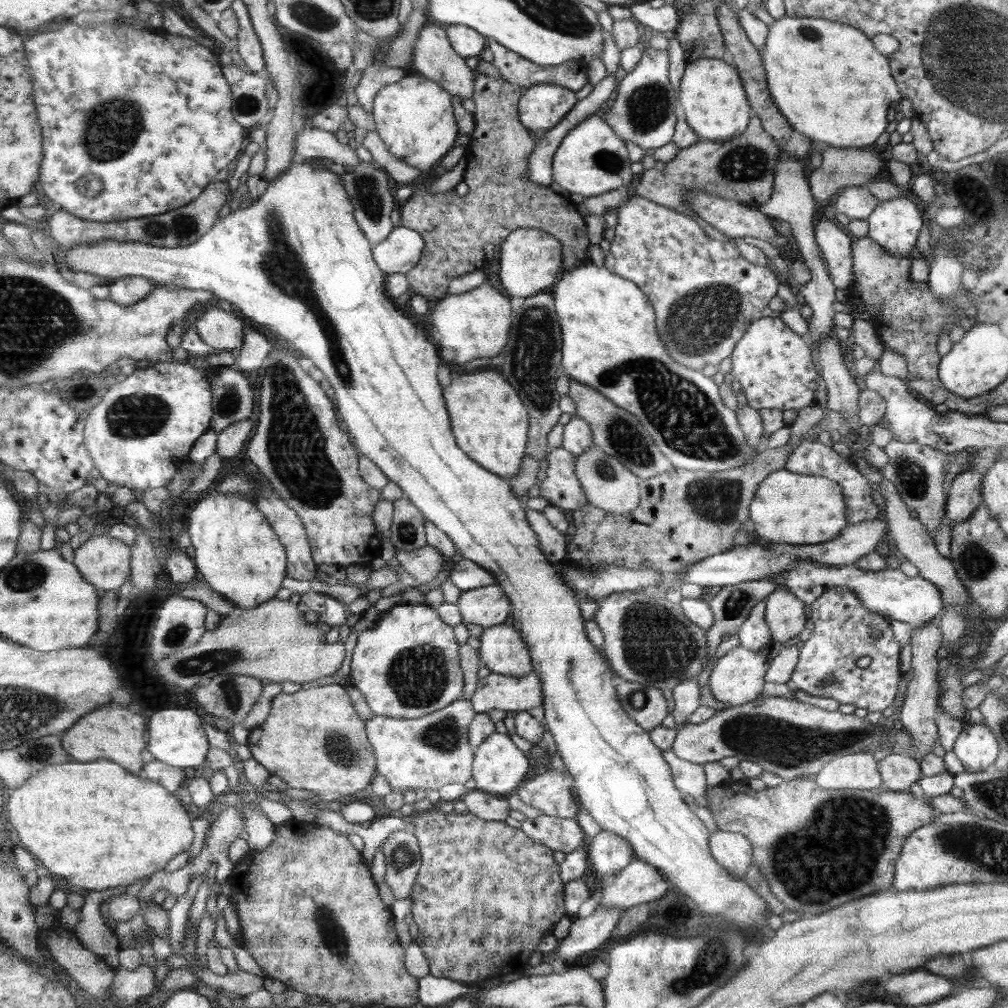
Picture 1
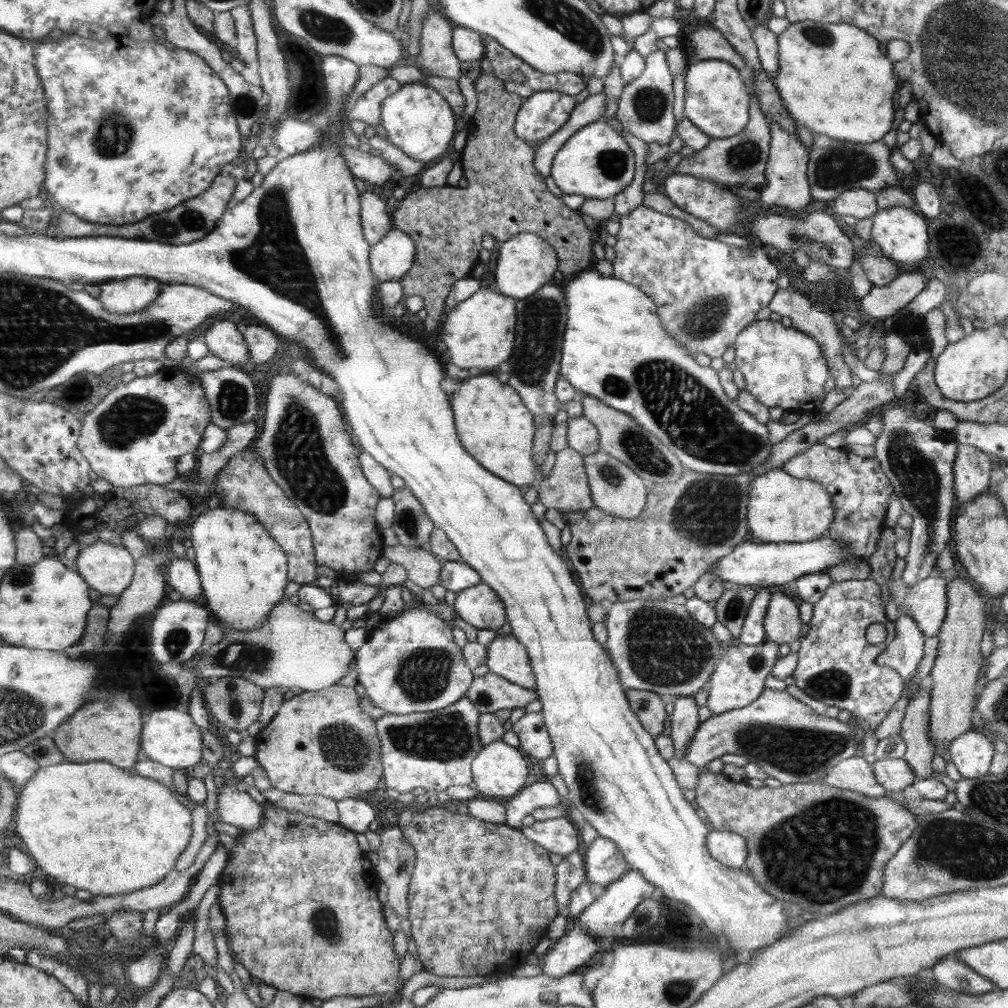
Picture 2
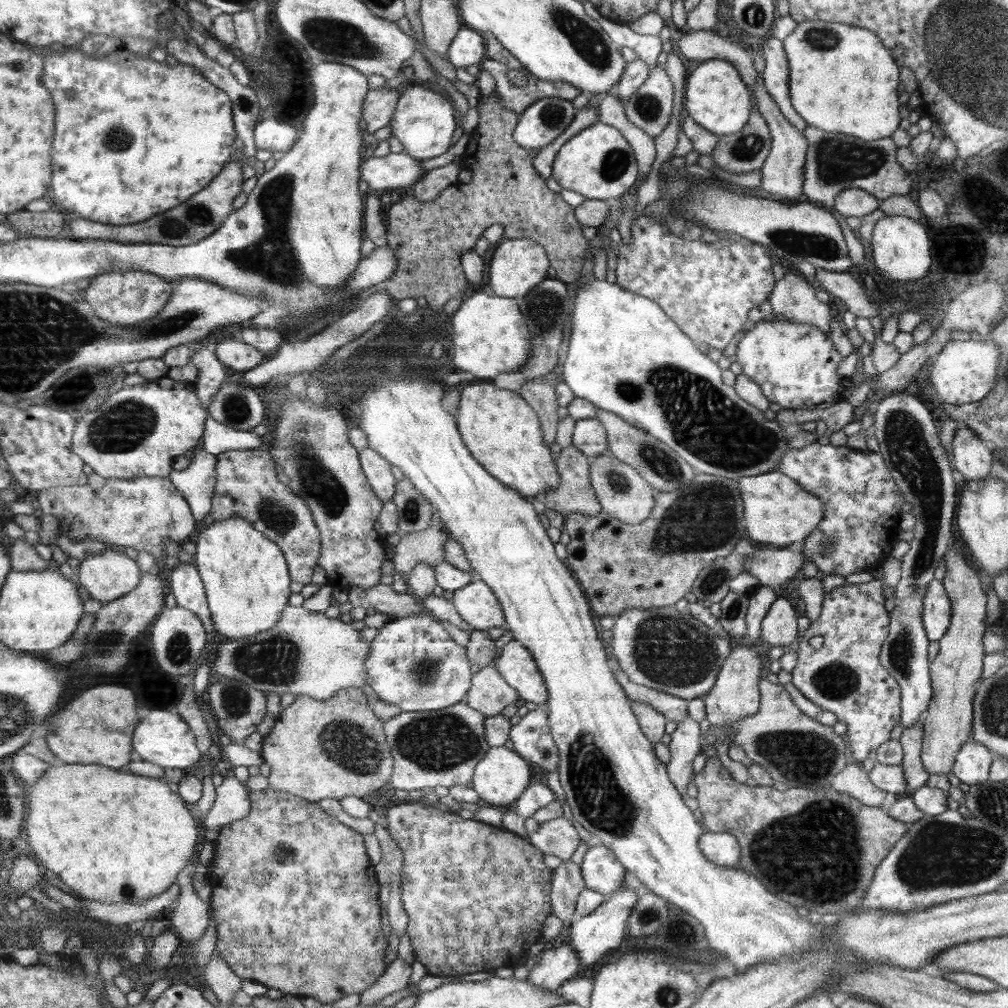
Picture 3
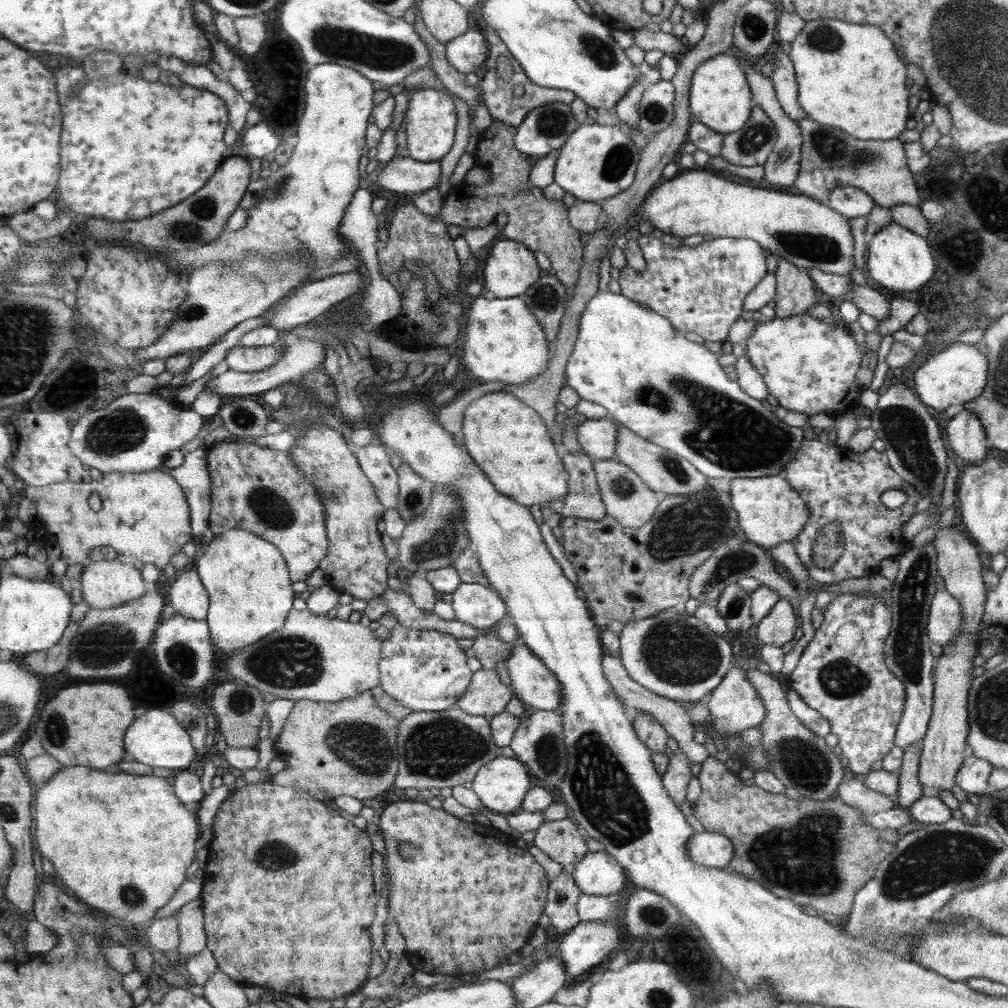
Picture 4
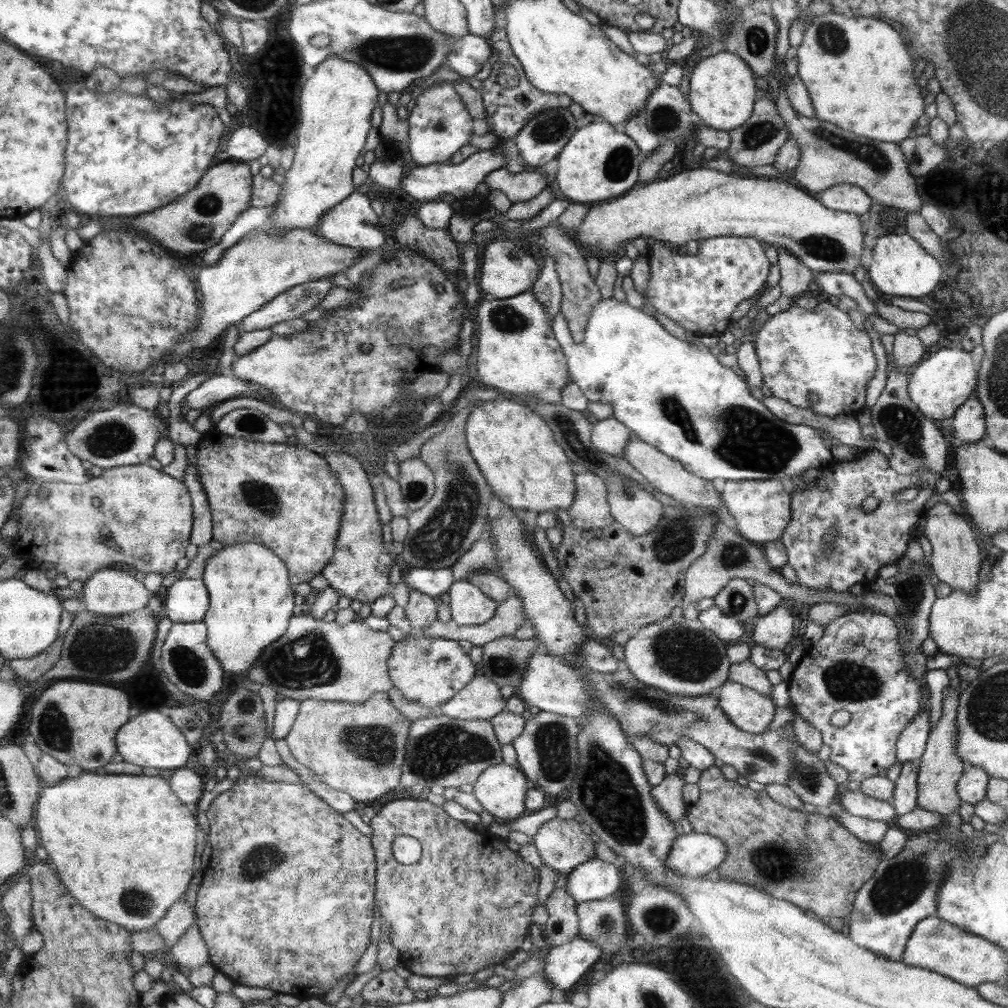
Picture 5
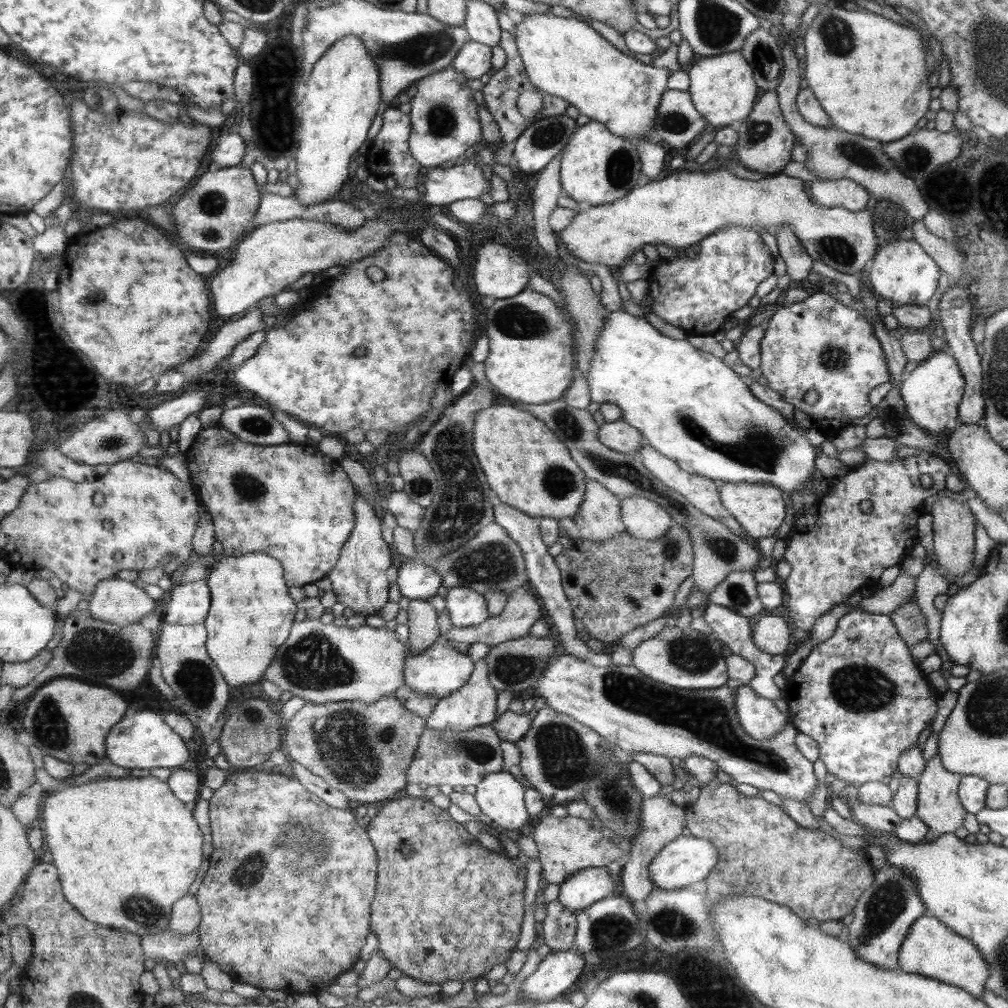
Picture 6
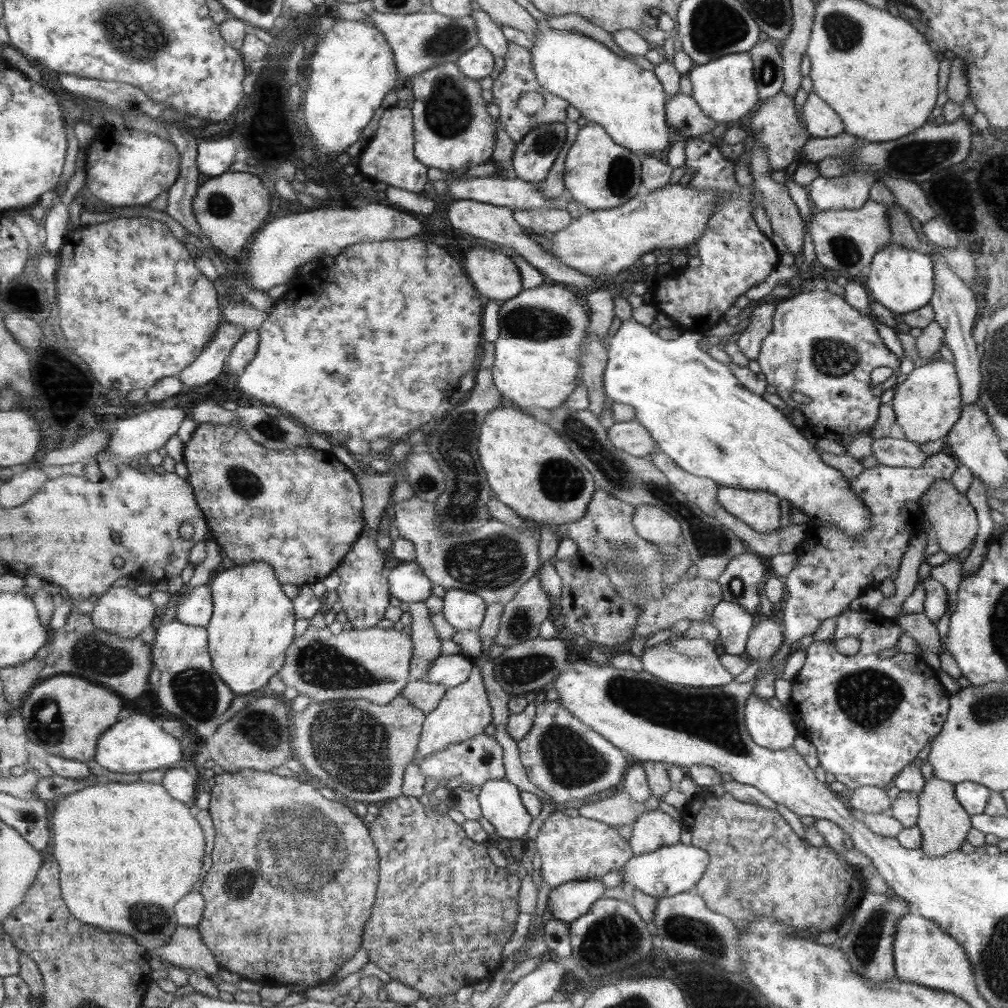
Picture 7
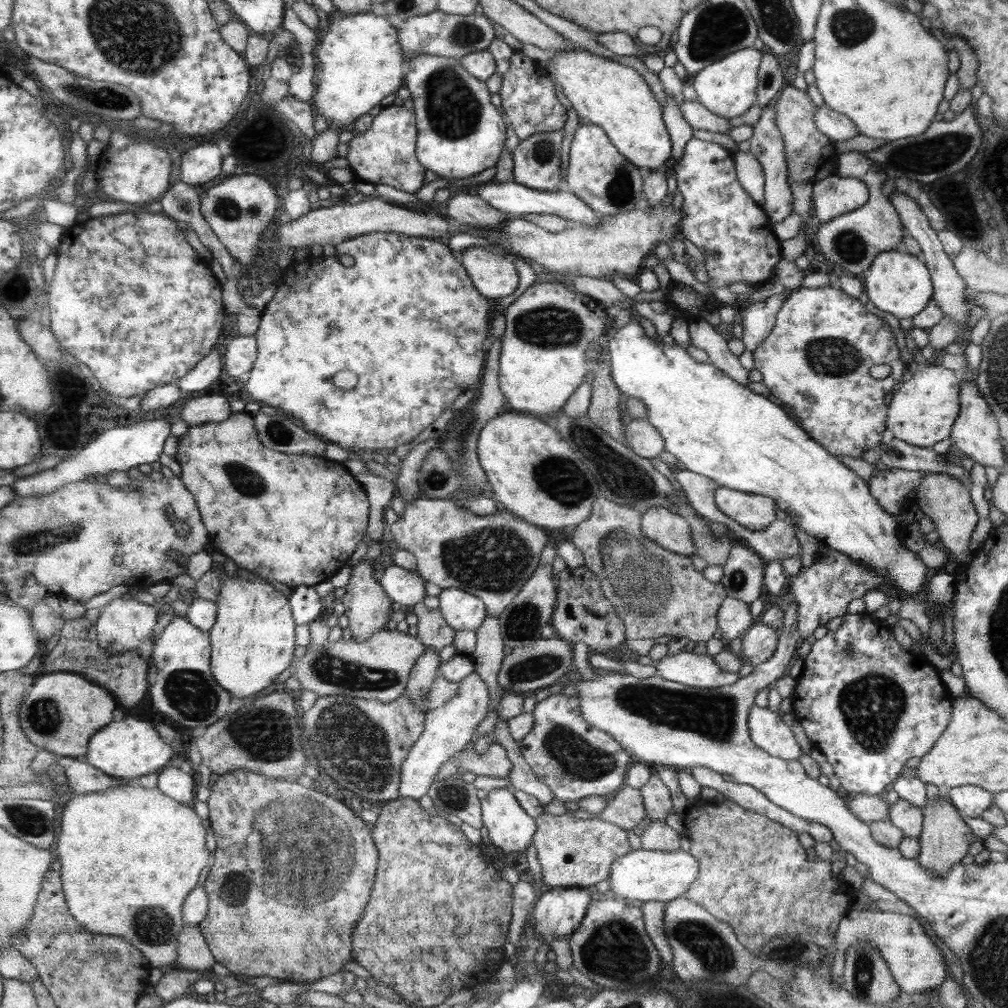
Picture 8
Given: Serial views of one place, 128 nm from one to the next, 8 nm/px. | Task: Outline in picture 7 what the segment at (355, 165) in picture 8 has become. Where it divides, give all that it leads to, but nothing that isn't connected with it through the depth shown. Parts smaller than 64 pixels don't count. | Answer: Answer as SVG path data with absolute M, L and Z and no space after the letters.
M389 107L379 119L373 137L368 140L358 157L357 166L370 181L402 188L422 194L427 182L427 166L424 166L414 154L413 114L410 108Z

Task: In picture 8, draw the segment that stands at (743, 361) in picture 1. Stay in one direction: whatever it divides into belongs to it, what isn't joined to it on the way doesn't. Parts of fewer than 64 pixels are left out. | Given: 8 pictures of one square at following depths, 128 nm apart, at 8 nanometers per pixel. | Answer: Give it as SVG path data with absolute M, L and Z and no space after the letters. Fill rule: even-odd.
M828 286L801 287L797 292L794 291L784 301L775 317L775 325L770 334L753 352L754 368L762 373L762 383L800 419L797 422L800 428L831 455L862 459L863 449L876 449L884 442L883 432L887 429L885 420L888 410L884 398L894 388L894 384L902 381L906 368L890 325L869 312L865 304L857 298L848 296L841 289ZM882 364L890 366L890 374L882 379L873 378L870 368Z

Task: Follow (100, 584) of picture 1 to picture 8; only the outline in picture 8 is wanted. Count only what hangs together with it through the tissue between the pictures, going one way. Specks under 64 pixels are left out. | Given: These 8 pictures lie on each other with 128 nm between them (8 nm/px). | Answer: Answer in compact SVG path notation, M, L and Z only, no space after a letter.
M122 597L113 599L100 612L94 624L97 641L102 648L110 650L110 654L134 650L142 638L153 638L154 626L161 614L154 605Z

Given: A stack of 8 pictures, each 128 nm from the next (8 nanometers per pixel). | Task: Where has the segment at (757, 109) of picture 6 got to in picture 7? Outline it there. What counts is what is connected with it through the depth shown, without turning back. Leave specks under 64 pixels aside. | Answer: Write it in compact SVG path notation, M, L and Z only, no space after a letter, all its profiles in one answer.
M781 90L761 102L760 108L751 119L751 125L746 130L748 136L753 136L756 141L760 141L765 146L769 154L770 166L774 171L785 170L796 160L796 156L799 162L802 162L801 152L811 136L805 128L805 122L801 123L798 120L799 111L801 112L794 105L794 99Z

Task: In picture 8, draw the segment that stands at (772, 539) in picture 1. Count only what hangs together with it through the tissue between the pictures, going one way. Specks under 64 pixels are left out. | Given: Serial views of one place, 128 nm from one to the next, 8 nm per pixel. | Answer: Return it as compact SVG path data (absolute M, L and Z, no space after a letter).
M719 486L715 503L728 518L748 530L765 529L776 519L776 502L763 495Z

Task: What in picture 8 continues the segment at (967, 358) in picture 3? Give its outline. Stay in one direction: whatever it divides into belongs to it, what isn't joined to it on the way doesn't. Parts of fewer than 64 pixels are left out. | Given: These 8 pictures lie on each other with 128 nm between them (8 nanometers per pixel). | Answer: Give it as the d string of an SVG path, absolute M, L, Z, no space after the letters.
M925 366L908 381L902 380L888 405L885 420L887 429L892 431L892 438L929 448L948 438L959 415L960 381L959 373L943 366Z

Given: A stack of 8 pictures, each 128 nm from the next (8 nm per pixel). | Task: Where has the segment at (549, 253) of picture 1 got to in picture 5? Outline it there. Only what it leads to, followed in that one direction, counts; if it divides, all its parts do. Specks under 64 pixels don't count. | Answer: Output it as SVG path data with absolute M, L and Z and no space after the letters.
M493 240L491 244L488 244L484 250L484 257L480 260L482 268L480 268L480 290L493 294L496 299L510 298L517 294L528 291L534 282L538 279L540 269L538 262L534 260L533 253L516 242L497 242Z

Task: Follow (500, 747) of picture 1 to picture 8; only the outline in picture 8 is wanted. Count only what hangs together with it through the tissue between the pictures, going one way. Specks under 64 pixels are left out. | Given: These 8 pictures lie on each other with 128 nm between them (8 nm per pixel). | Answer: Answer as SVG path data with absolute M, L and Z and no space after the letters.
M511 787L494 789L481 800L483 826L496 848L504 853L522 852L533 841L535 820L518 804Z

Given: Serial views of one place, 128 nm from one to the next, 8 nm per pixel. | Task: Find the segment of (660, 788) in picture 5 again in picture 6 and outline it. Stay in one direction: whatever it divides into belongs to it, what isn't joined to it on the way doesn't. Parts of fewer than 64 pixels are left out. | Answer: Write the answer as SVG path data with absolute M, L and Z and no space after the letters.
M658 793L656 796L649 796L642 801L640 818L640 832L631 840L630 860L621 868L623 894L633 901L645 902L646 898L655 888L650 880L648 865L650 861L662 850L668 842L682 835L685 822L685 807L676 806L667 795Z

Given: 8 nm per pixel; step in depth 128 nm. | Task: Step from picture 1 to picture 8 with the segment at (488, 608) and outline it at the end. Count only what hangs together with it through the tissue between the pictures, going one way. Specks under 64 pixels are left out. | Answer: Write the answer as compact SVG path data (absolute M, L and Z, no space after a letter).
M454 587L442 589L439 603L445 621L456 631L475 631L488 615L481 598Z

